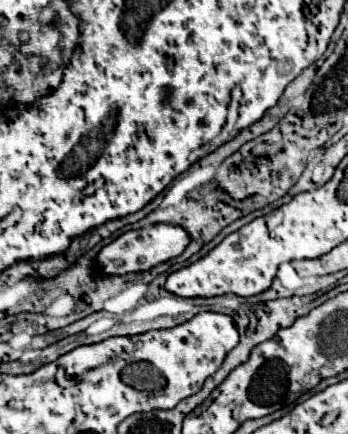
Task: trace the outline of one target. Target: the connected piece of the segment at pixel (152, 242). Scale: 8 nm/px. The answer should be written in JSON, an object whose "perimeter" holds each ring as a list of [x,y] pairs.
{"perimeter":[[[154,224],[148,228],[140,228],[140,230],[130,230],[100,250],[98,268],[104,274],[144,272],[166,260],[180,256],[188,244],[190,244],[190,234],[178,224]]]}

